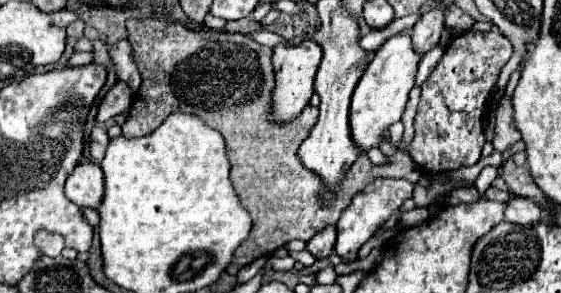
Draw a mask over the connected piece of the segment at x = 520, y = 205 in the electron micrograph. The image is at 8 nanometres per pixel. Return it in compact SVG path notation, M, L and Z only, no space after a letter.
M512 195L506 203L506 211L504 211L504 219L510 223L518 223L518 225L532 225L540 221L540 209L538 205L522 195Z

